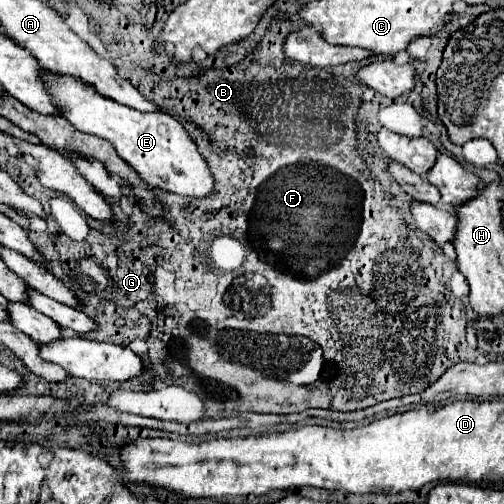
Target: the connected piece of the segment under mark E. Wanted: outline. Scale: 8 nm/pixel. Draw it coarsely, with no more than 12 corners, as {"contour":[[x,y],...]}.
{"contour":[[75,76],[43,86],[79,132],[109,140],[151,186],[207,196],[213,176],[165,112],[107,100]]}

